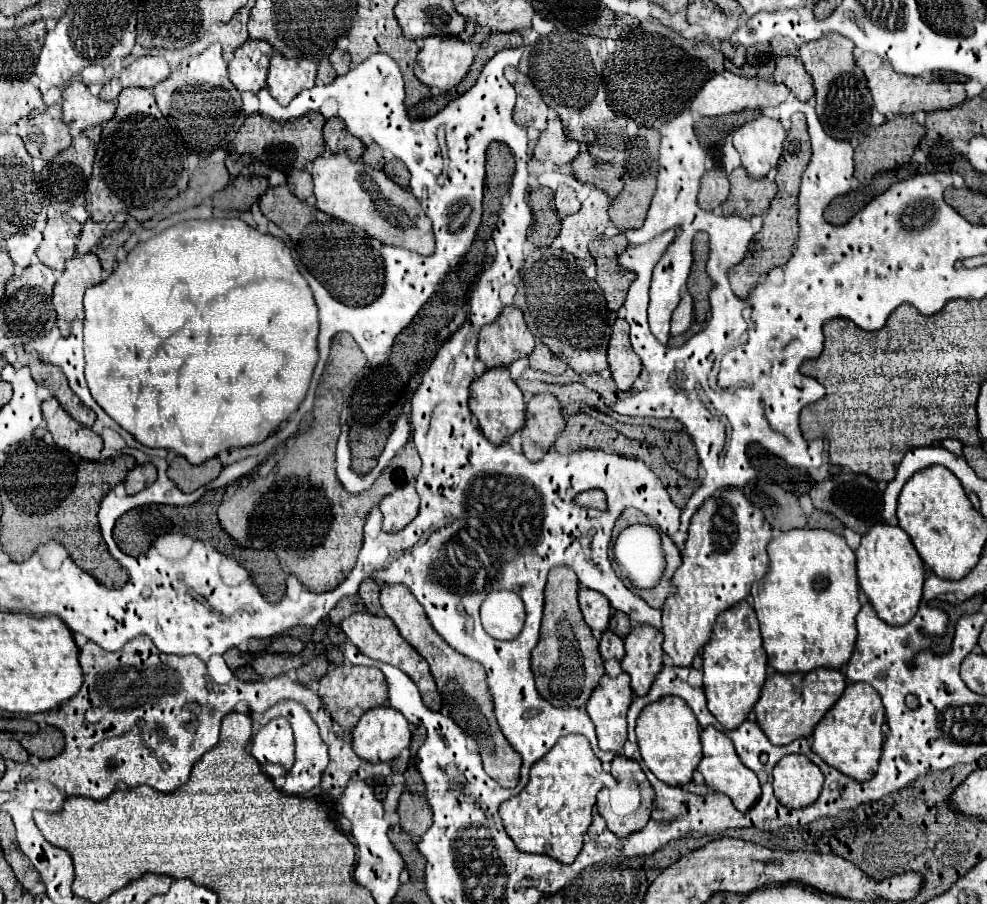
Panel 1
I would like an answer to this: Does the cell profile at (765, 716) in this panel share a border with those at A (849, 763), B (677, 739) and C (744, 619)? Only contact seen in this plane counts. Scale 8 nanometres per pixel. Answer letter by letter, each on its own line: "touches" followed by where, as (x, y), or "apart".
A: touches (828, 711)
B: apart
C: touches (759, 693)

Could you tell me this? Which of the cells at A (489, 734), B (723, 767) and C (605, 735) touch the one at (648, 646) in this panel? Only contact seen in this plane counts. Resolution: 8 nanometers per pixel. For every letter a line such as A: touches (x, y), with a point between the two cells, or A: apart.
A: apart
B: apart
C: touches (630, 681)

